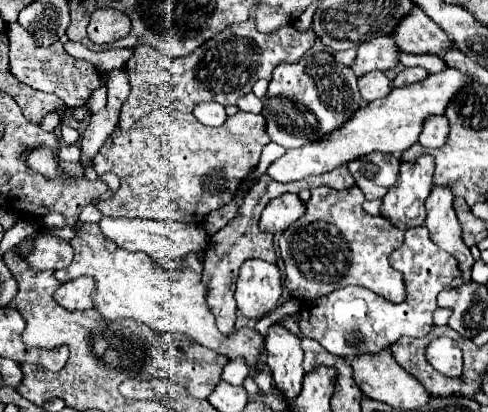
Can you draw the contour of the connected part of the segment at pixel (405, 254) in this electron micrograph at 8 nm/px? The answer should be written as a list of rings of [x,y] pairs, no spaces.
[[[426,226],[406,230],[404,244],[390,254],[390,264],[404,274],[406,300],[402,304],[392,304],[360,286],[346,286],[318,300],[306,302],[300,310],[300,332],[340,358],[380,352],[402,336],[424,338],[432,326],[432,312],[438,308],[438,292],[460,286],[462,272],[458,272],[454,256],[450,256],[446,250],[438,250],[438,246],[430,240]]]

